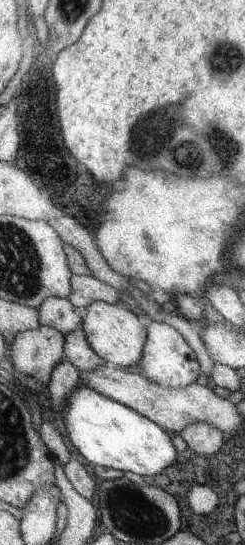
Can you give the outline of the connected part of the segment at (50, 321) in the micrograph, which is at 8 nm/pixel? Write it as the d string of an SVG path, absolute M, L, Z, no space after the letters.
M48 297L38 309L38 320L44 325L67 335L81 328L82 320L69 298Z

